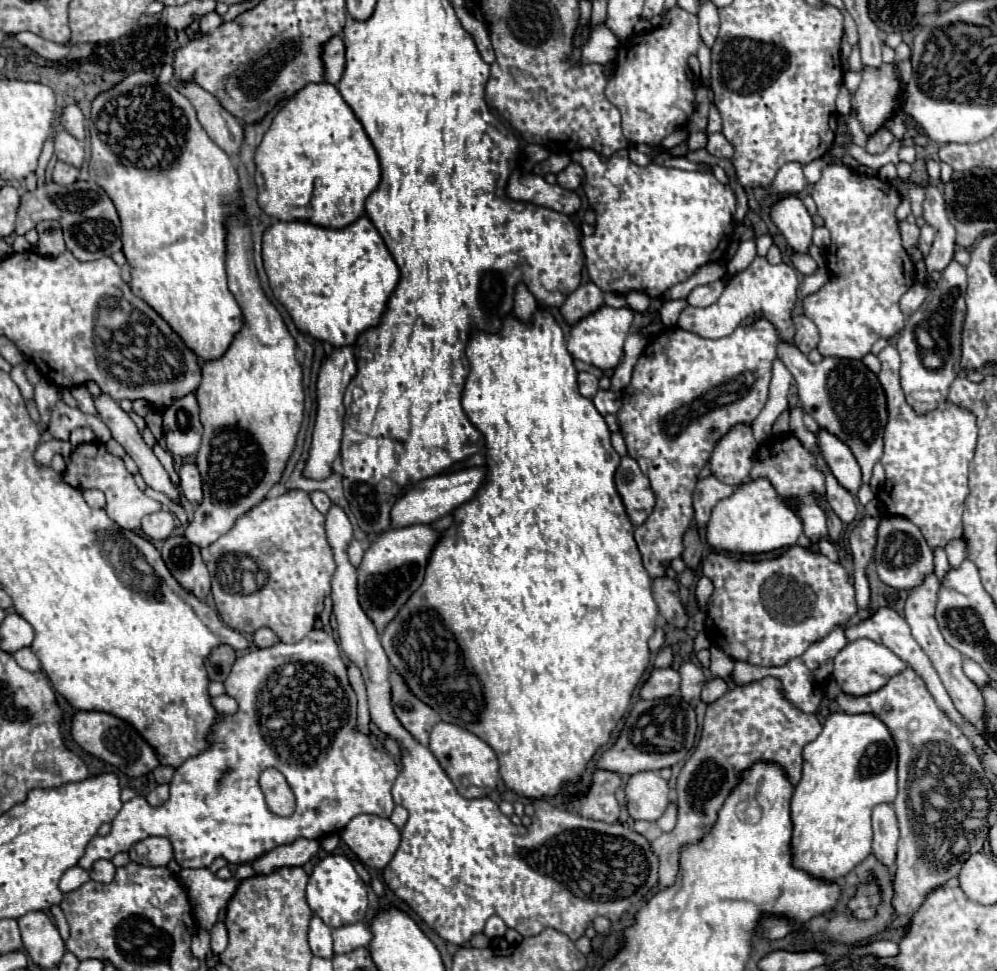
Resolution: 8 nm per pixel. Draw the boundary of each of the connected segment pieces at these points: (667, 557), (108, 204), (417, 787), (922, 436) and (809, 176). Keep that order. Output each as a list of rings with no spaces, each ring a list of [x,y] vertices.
[[[756,320],[750,326],[738,326],[730,336],[718,340],[706,340],[694,332],[684,332],[676,326],[656,334],[638,358],[632,380],[624,390],[624,396],[630,398],[622,398],[618,420],[620,434],[624,436],[628,446],[628,454],[632,458],[636,456],[638,466],[648,476],[656,494],[654,512],[642,526],[634,530],[644,568],[652,578],[664,576],[662,562],[670,562],[682,554],[682,536],[690,528],[694,516],[692,492],[698,480],[698,472],[710,458],[714,446],[720,442],[720,438],[724,438],[724,434],[728,434],[732,426],[752,426],[752,422],[764,408],[768,398],[772,360],[776,356],[776,342],[778,330],[766,320]]]
[[[92,180],[74,182],[70,186],[58,186],[58,184],[50,182],[42,188],[36,188],[34,192],[26,192],[22,196],[22,202],[18,208],[16,234],[20,234],[20,236],[26,234],[30,228],[34,228],[42,220],[62,222],[66,248],[82,262],[112,256],[114,252],[122,250],[118,212],[114,208],[112,200],[108,198],[108,194]]]
[[[334,504],[334,506],[330,508],[330,512],[326,514],[326,534],[328,534],[328,542],[330,542],[332,550],[334,550],[334,560],[336,560],[336,564],[338,564],[336,574],[334,574],[334,578],[332,578],[332,594],[330,594],[330,596],[332,596],[332,602],[334,602],[334,614],[336,614],[336,620],[338,620],[340,648],[344,650],[344,654],[348,656],[348,660],[350,660],[352,664],[356,664],[356,666],[360,668],[360,672],[362,672],[362,680],[364,680],[364,684],[366,684],[366,688],[368,688],[368,704],[370,704],[370,716],[372,716],[372,722],[374,722],[374,724],[378,726],[378,730],[382,730],[386,736],[392,736],[392,738],[398,742],[398,746],[400,746],[402,772],[398,774],[398,778],[396,778],[396,782],[394,782],[392,796],[394,796],[394,802],[396,802],[396,804],[400,804],[400,806],[404,806],[404,808],[408,810],[408,822],[406,822],[406,826],[404,826],[404,840],[402,840],[398,852],[394,854],[394,858],[390,860],[390,864],[384,868],[384,880],[386,880],[388,888],[390,888],[398,898],[402,898],[406,904],[410,904],[410,908],[412,908],[412,910],[414,910],[414,912],[416,912],[416,914],[418,914],[432,930],[436,930],[444,940],[452,942],[452,944],[456,944],[456,946],[466,946],[474,934],[480,934],[480,932],[484,930],[486,920],[488,920],[490,916],[494,916],[494,914],[500,916],[510,928],[518,930],[522,936],[536,936],[536,934],[540,934],[544,928],[554,928],[554,930],[566,934],[570,940],[578,940],[580,936],[584,936],[584,930],[586,930],[588,926],[592,926],[592,920],[594,920],[596,916],[606,916],[608,920],[618,920],[632,904],[636,904],[638,900],[642,900],[642,898],[658,884],[658,856],[652,852],[650,842],[648,842],[642,834],[636,834],[636,832],[634,832],[630,826],[626,826],[626,824],[620,824],[620,822],[616,822],[616,824],[606,824],[606,822],[598,822],[598,820],[588,820],[588,818],[582,818],[582,816],[574,814],[574,812],[558,810],[556,806],[548,804],[546,800],[534,800],[534,816],[532,816],[532,824],[530,824],[528,828],[526,828],[526,826],[514,826],[514,824],[510,822],[510,818],[504,816],[504,814],[500,812],[500,808],[498,808],[498,804],[496,804],[494,800],[490,800],[490,798],[468,800],[468,798],[460,796],[460,794],[456,792],[456,786],[450,782],[450,778],[446,776],[446,772],[440,768],[440,764],[438,764],[438,760],[434,758],[434,754],[430,752],[430,748],[426,748],[426,746],[422,746],[420,742],[416,742],[416,738],[400,724],[400,720],[396,718],[396,714],[394,714],[394,710],[392,710],[392,690],[390,690],[390,670],[392,670],[392,666],[390,666],[390,662],[388,662],[388,658],[386,658],[386,652],[384,652],[384,648],[382,648],[382,644],[380,644],[380,636],[378,636],[378,632],[376,632],[376,628],[374,628],[374,624],[372,624],[372,620],[370,620],[370,618],[362,612],[362,608],[360,608],[360,602],[358,602],[358,590],[356,590],[356,586],[358,586],[358,584],[356,584],[356,568],[348,562],[348,556],[346,556],[348,542],[352,540],[352,524],[350,524],[348,516],[344,514],[344,510],[342,510],[340,506],[336,506],[336,504]]]
[[[886,346],[878,354],[878,358],[882,362],[882,372],[878,374],[878,378],[888,398],[888,424],[884,430],[884,456],[880,460],[886,470],[886,484],[876,498],[888,514],[898,514],[912,520],[922,530],[930,548],[946,546],[950,540],[962,538],[962,512],[964,512],[964,498],[968,494],[968,464],[974,458],[976,436],[978,436],[976,418],[972,412],[958,408],[952,402],[944,402],[934,412],[918,416],[912,410],[912,406],[906,402],[900,386],[898,350],[894,346]]]
[[[826,154],[824,158],[818,158],[818,160],[810,162],[810,164],[806,164],[806,166],[804,166],[804,178],[806,178],[806,182],[808,182],[808,184],[816,184],[816,182],[820,180],[822,168],[824,168],[826,164],[830,164],[830,162],[836,162],[836,160],[834,160],[830,154]]]

